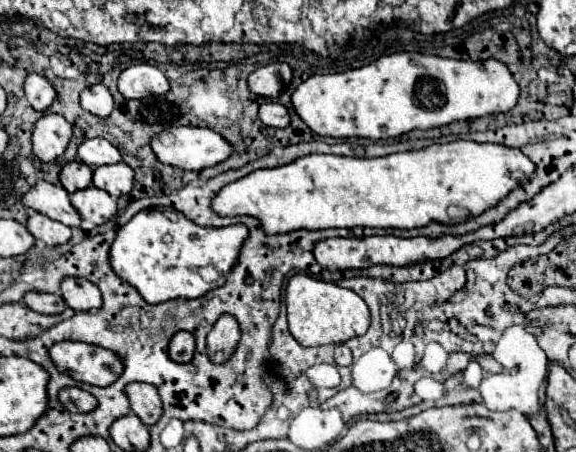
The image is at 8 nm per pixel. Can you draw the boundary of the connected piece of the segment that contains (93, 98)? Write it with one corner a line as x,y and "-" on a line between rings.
97,83
81,91
81,107
97,117
107,117
113,111
113,97
103,83

